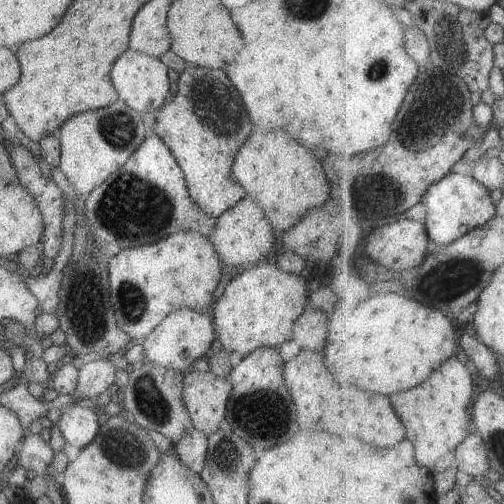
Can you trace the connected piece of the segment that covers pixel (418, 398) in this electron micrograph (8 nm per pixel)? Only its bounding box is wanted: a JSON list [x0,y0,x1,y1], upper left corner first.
[391,356,475,473]

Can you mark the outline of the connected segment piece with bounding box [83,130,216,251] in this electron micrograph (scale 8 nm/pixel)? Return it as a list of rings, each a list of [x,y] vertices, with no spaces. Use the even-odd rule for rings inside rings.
[[[149,130],[123,166],[114,170],[85,200],[85,226],[109,251],[150,245],[179,231],[210,235],[216,220],[194,204],[177,161],[164,142]]]

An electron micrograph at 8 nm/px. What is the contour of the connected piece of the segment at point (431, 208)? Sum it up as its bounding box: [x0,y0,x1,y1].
[423,173,498,245]

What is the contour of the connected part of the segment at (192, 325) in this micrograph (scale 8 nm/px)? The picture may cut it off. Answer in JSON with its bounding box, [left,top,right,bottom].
[140,307,214,374]

